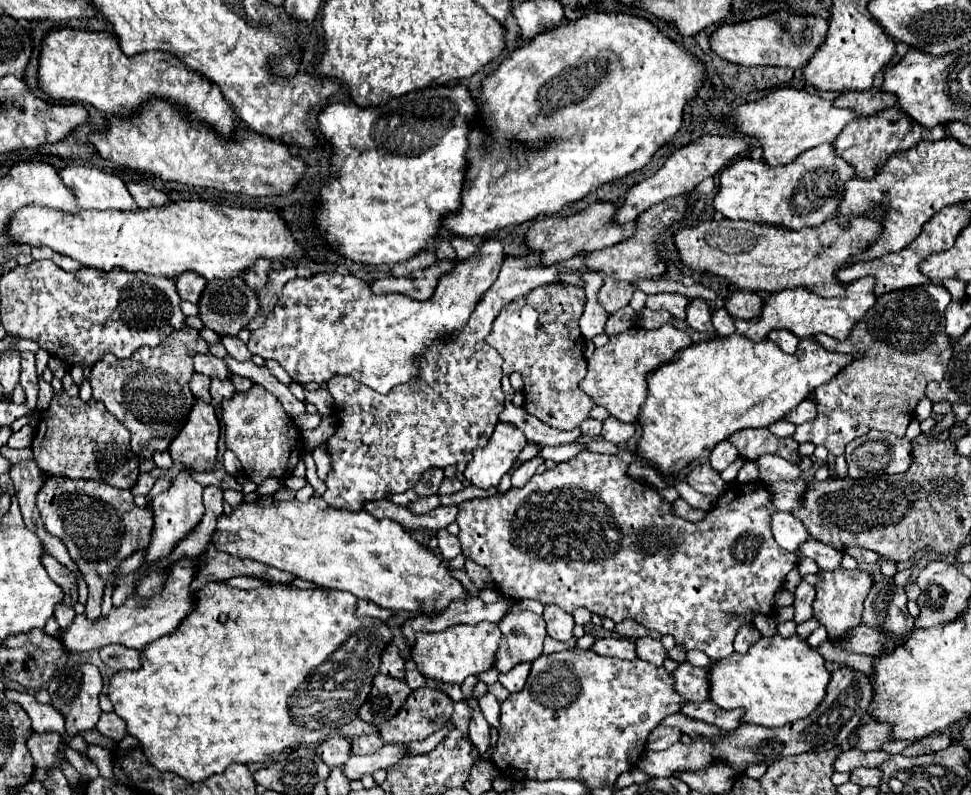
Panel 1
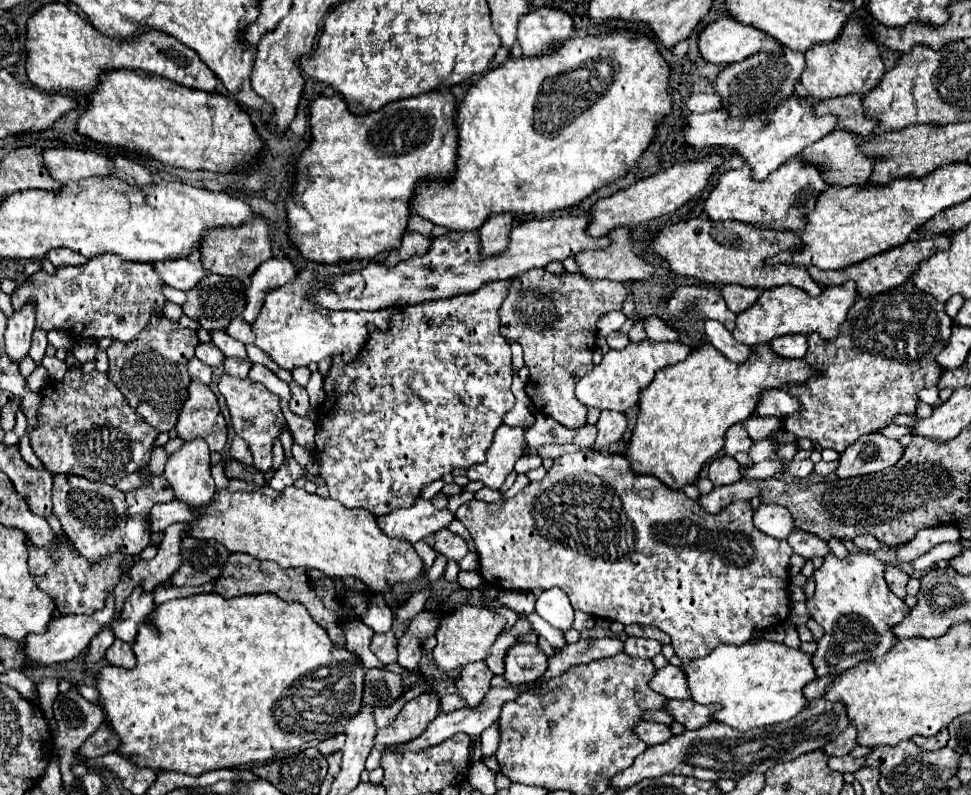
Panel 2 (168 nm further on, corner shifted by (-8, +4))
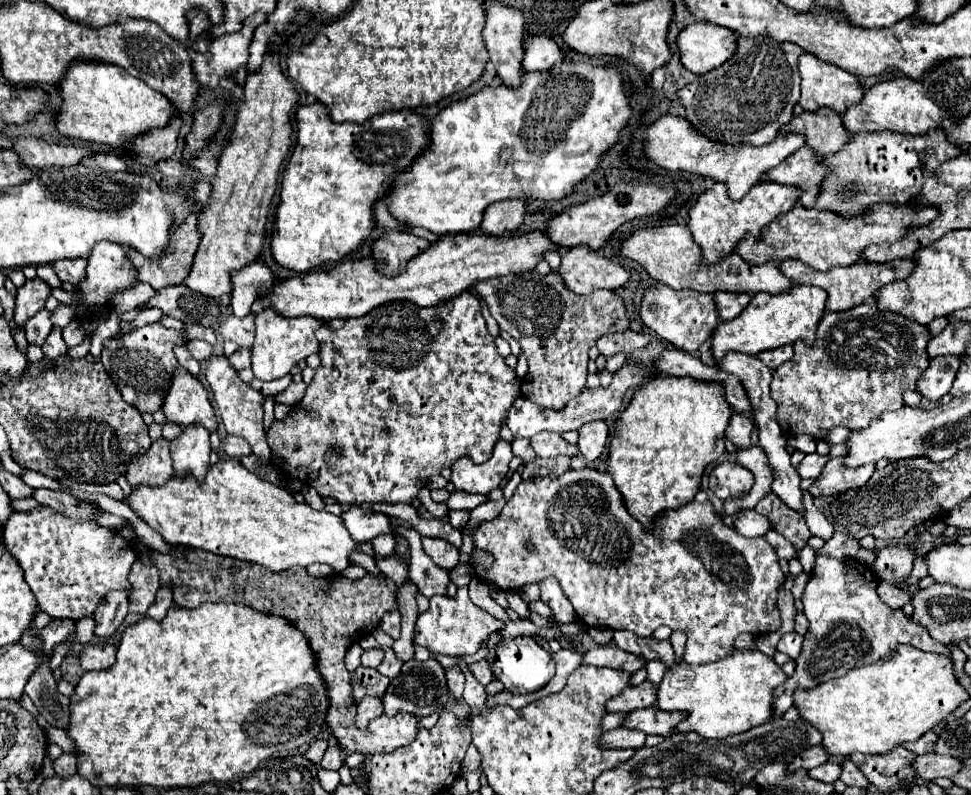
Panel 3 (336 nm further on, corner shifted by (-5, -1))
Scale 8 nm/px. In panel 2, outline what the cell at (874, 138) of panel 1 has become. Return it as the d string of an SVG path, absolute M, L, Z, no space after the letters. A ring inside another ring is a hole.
M832 130L832 134L824 136L820 142L816 142L814 146L808 146L802 150L802 158L806 164L810 166L816 166L820 168L820 172L824 174L828 186L840 186L840 188L846 188L846 186L864 186L870 178L870 172L872 172L872 162L870 158L866 158L860 150L858 150L858 144L862 140L850 132L844 132L844 130Z

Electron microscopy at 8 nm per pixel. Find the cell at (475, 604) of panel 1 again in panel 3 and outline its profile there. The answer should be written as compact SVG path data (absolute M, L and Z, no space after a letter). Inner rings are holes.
M383 647L383 651L385 651L385 659L383 659L383 663L381 663L377 669L379 669L385 677L395 679L395 677L401 673L403 661L397 659L397 655L395 655L395 651L393 651L391 647Z

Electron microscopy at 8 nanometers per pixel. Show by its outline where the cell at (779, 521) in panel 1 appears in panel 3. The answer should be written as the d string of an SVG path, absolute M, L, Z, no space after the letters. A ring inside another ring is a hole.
M753 509L743 511L743 515L739 513L735 527L745 537L763 537L769 529L773 529L773 525L769 525L769 519L765 519L765 515L759 515Z

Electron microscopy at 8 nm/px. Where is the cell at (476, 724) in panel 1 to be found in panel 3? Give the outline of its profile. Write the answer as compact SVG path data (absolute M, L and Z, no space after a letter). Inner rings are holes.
M459 667L447 669L447 687L453 693L457 701L463 701L463 687L465 687L465 675L461 673Z

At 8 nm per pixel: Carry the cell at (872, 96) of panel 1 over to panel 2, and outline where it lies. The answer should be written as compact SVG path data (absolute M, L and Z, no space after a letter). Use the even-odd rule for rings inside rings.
M856 94L838 96L838 98L830 98L830 100L816 102L814 114L816 116L834 114L838 118L838 122L836 122L836 128L838 130L852 132L852 134L856 134L860 138L868 138L874 132L874 126L876 126L874 120L868 120L864 116L862 98L856 96Z

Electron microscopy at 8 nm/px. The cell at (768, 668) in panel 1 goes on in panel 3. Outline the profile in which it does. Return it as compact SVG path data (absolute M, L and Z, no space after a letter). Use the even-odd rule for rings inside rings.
M735 649L729 657L719 659L715 663L707 665L693 665L679 663L675 667L669 667L663 681L659 683L659 699L657 707L663 711L687 711L689 717L679 723L677 731L695 731L707 739L725 739L729 735L745 733L753 727L759 727L773 719L773 705L775 705L775 687L787 681L787 675L783 669L773 661L773 657L761 653L759 649Z

